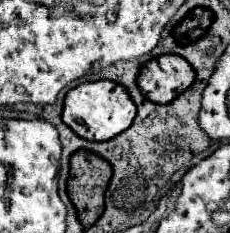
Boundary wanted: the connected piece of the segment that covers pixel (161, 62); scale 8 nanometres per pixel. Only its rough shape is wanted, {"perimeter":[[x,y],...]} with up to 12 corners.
{"perimeter":[[178,55],[146,61],[136,77],[152,103],[170,103],[196,73]]}

